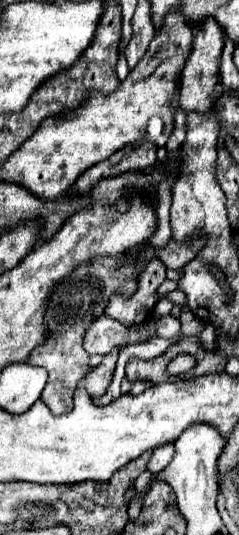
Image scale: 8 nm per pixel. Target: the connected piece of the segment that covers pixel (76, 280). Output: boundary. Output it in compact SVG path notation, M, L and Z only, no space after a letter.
M171 238L169 244L165 244L165 248L153 248L145 244L145 248L141 250L141 256L137 256L133 264L121 264L121 256L89 260L89 264L81 264L81 268L75 268L65 280L61 280L61 284L57 284L57 288L49 296L47 314L45 314L49 336L25 360L29 364L47 368L49 380L47 380L41 400L49 406L49 410L55 416L61 416L73 410L73 390L83 378L85 368L87 368L85 364L89 360L89 354L83 350L83 336L89 324L101 314L105 314L109 298L113 294L121 294L123 298L131 296L137 290L137 278L149 258L159 258L167 268L183 268L187 260L191 260L201 250L201 246L205 246L205 240L177 242Z

